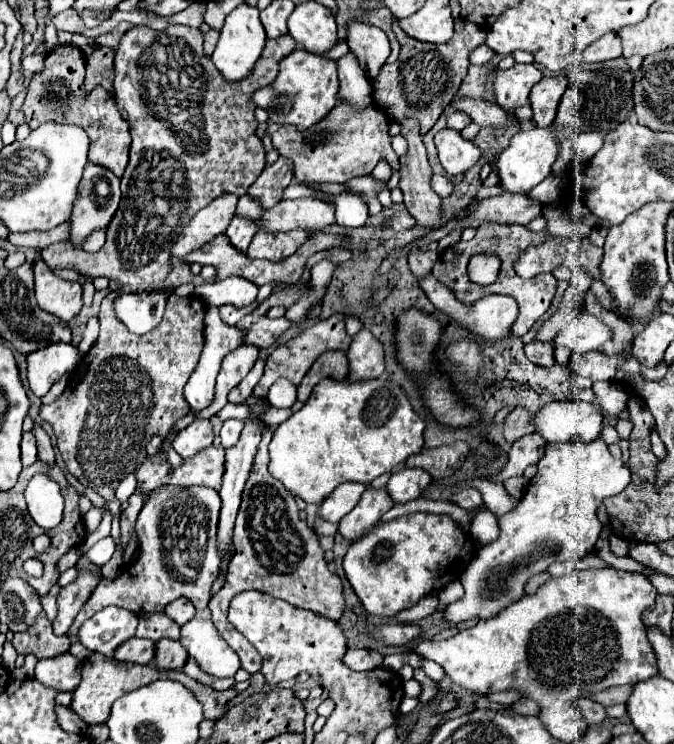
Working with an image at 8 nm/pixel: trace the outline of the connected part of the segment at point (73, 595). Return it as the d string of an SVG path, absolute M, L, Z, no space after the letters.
M80 571L78 579L70 585L66 585L60 595L58 595L58 615L54 619L54 633L56 635L66 635L74 617L78 615L80 607L86 603L94 587L98 585L100 577L90 575L88 571Z

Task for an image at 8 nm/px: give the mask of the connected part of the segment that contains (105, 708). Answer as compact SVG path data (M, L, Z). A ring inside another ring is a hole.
M94 653L88 657L82 665L82 681L72 693L72 705L70 709L88 725L94 723L106 723L110 715L112 703L120 697L126 695L128 691L134 691L142 685L148 685L160 677L160 671L154 669L154 665L136 665L136 663L118 663L114 659L106 659L100 653Z

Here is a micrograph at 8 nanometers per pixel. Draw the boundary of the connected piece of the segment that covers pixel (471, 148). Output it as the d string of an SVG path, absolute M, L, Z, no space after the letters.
M454 129L438 131L436 147L438 147L440 163L450 175L466 173L482 155L472 141L464 139L460 131L454 131Z

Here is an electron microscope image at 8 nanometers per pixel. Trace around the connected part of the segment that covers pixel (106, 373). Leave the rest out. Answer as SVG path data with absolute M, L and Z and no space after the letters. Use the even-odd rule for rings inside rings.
M110 291L102 301L98 319L100 319L100 335L92 349L84 355L84 359L74 369L66 393L62 393L52 405L40 407L40 417L52 425L52 431L58 439L60 455L66 463L66 469L78 477L82 485L90 485L100 497L116 499L118 483L132 471L136 471L146 455L146 445L154 435L168 435L170 427L190 413L182 389L196 369L198 357L204 349L204 301L196 297L178 297L170 295L168 309L164 319L156 329L146 335L130 333L122 321L114 315L112 299L120 295L118 291Z

